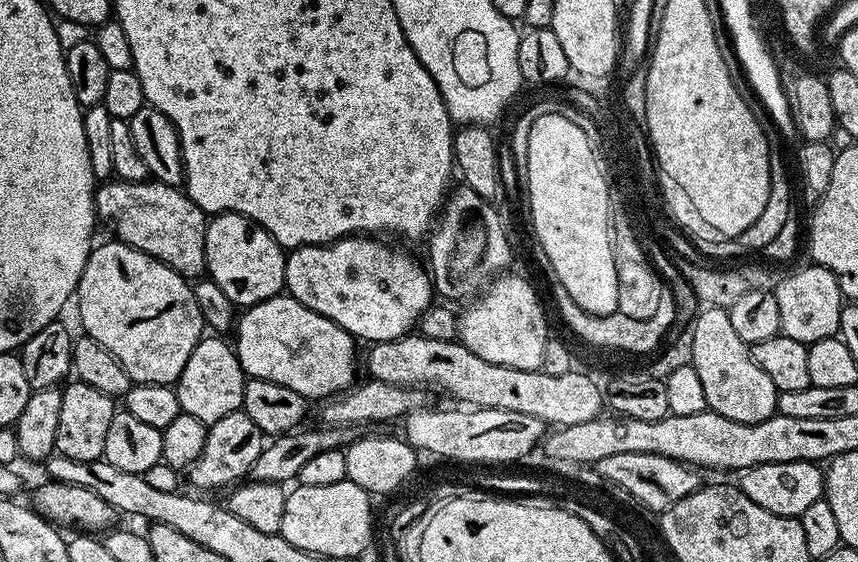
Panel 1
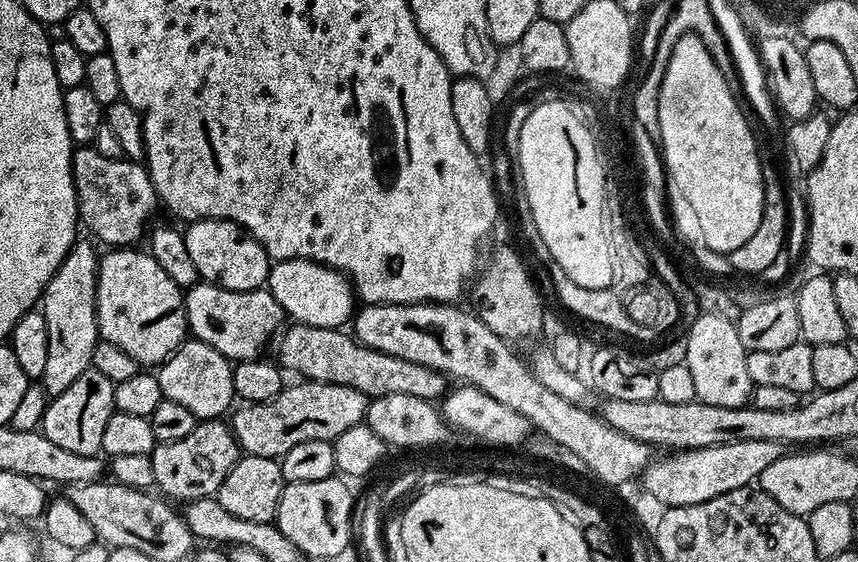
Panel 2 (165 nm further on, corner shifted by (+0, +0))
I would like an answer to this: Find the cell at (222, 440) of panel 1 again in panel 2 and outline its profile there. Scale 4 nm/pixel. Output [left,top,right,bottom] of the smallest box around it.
[151,419,242,502]

